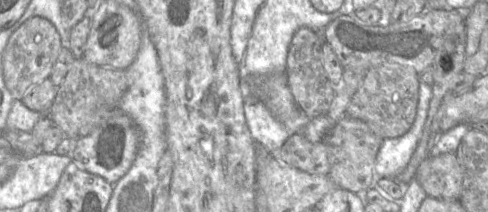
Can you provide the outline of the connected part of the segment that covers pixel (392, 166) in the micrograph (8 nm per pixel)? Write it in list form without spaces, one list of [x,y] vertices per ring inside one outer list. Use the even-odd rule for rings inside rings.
[[[420,81],[415,120],[404,135],[382,142],[374,165],[376,178],[397,179],[404,171],[423,134],[431,98],[432,87]]]

